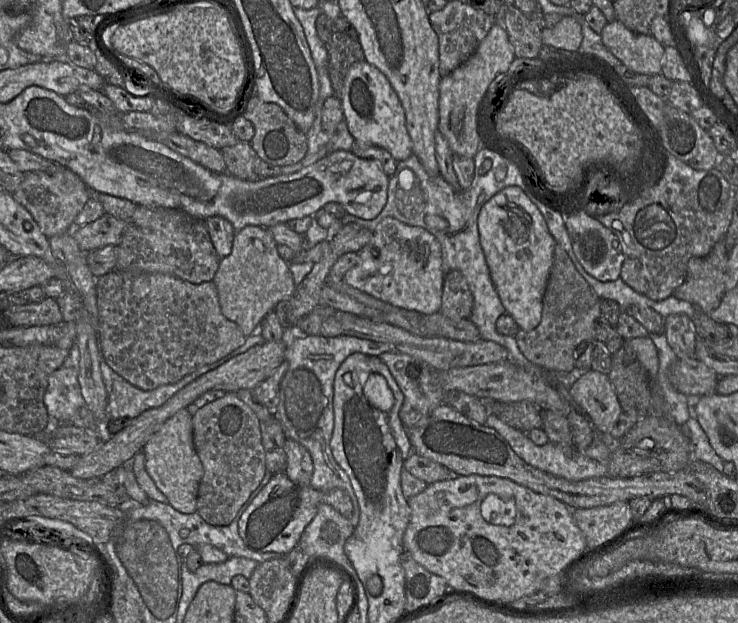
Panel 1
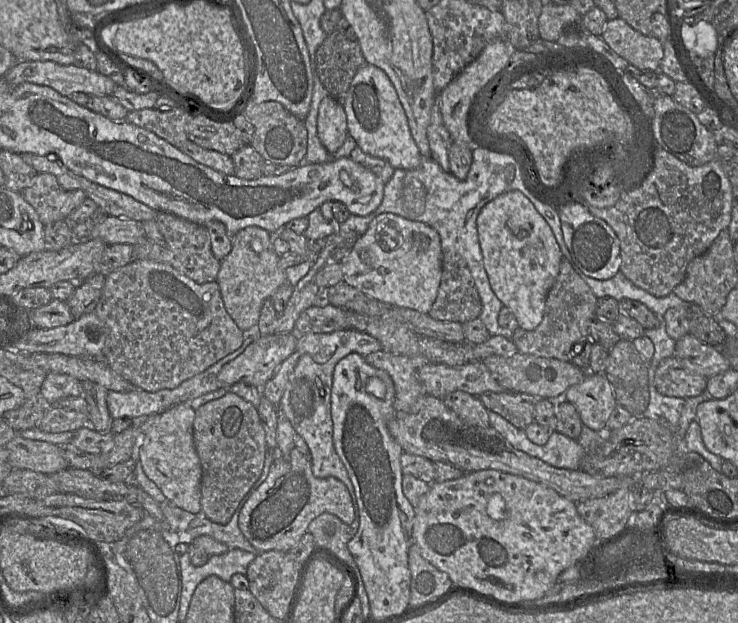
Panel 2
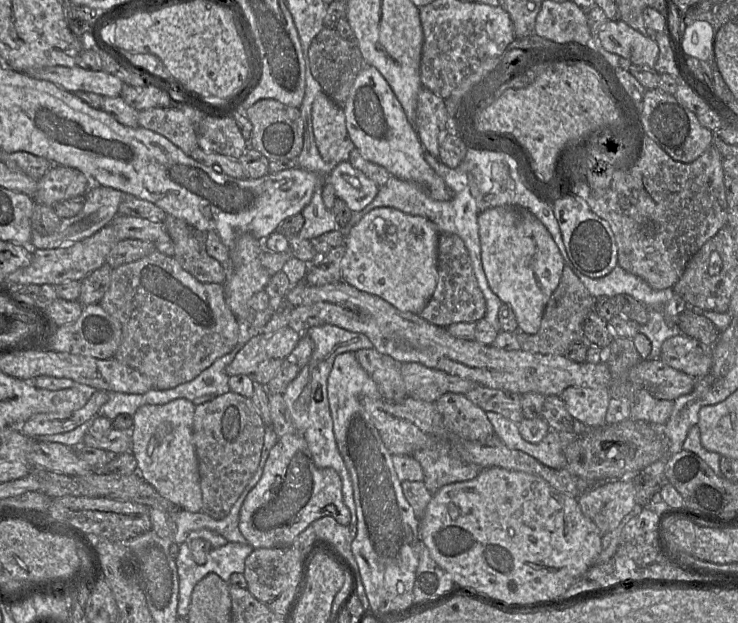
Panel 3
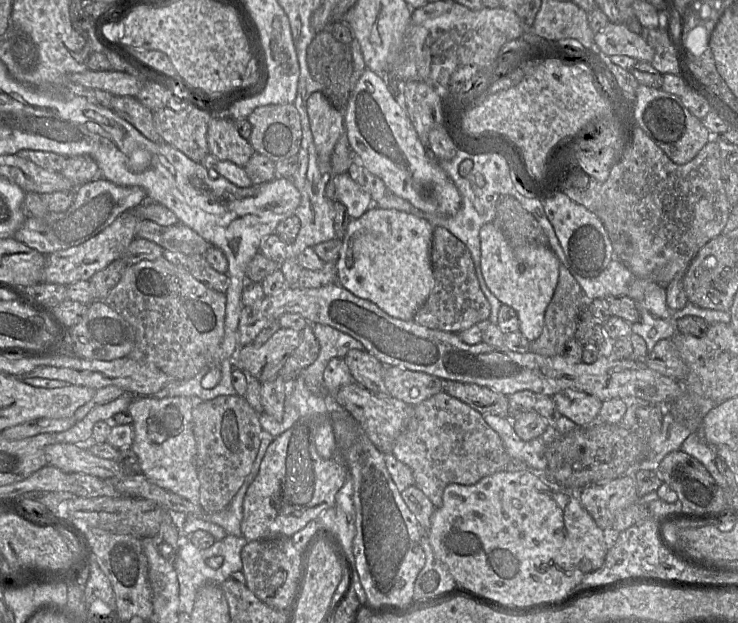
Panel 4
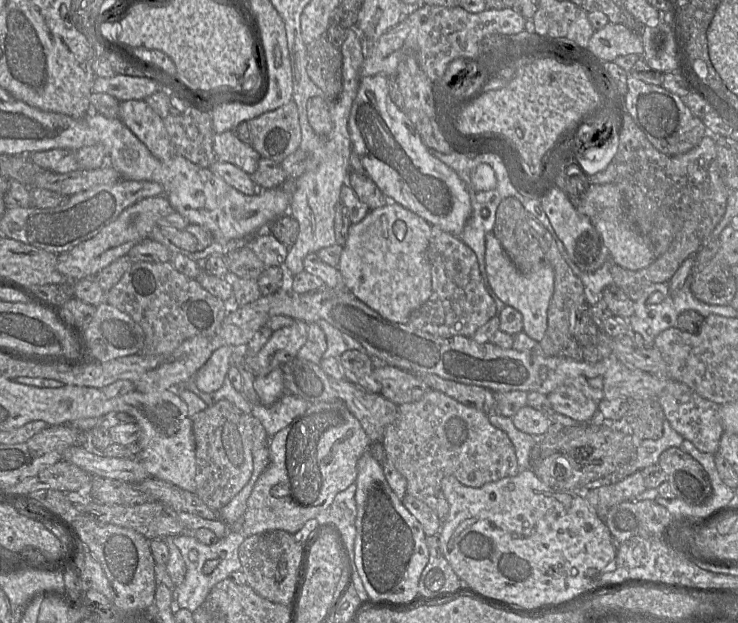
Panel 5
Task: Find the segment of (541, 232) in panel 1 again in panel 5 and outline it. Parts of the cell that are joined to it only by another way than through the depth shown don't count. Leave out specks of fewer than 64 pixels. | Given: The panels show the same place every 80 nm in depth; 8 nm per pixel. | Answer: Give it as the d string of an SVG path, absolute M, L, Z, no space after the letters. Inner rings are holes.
M492 232L485 235L485 268L489 285L496 296L522 314L522 331L540 341L547 330L547 311L554 292L553 268L549 264L539 264L529 272L520 272Z

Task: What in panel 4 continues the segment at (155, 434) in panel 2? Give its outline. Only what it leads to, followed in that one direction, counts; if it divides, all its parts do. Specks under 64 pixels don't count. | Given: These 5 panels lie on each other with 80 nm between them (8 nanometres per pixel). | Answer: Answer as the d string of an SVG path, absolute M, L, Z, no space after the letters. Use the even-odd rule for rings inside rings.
M152 396L136 397L127 412L133 419L134 440L132 449L137 455L139 471L151 482L161 488L174 492L195 505L200 504L200 482L196 468L196 441L193 433L193 406L187 397L166 397L157 399Z

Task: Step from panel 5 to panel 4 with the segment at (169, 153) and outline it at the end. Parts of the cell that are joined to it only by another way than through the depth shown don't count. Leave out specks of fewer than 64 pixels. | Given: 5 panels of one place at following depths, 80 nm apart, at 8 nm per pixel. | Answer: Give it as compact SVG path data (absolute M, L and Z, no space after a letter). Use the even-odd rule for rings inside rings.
M113 96L110 109L134 126L142 135L153 142L161 142L156 131L153 112L133 96Z

